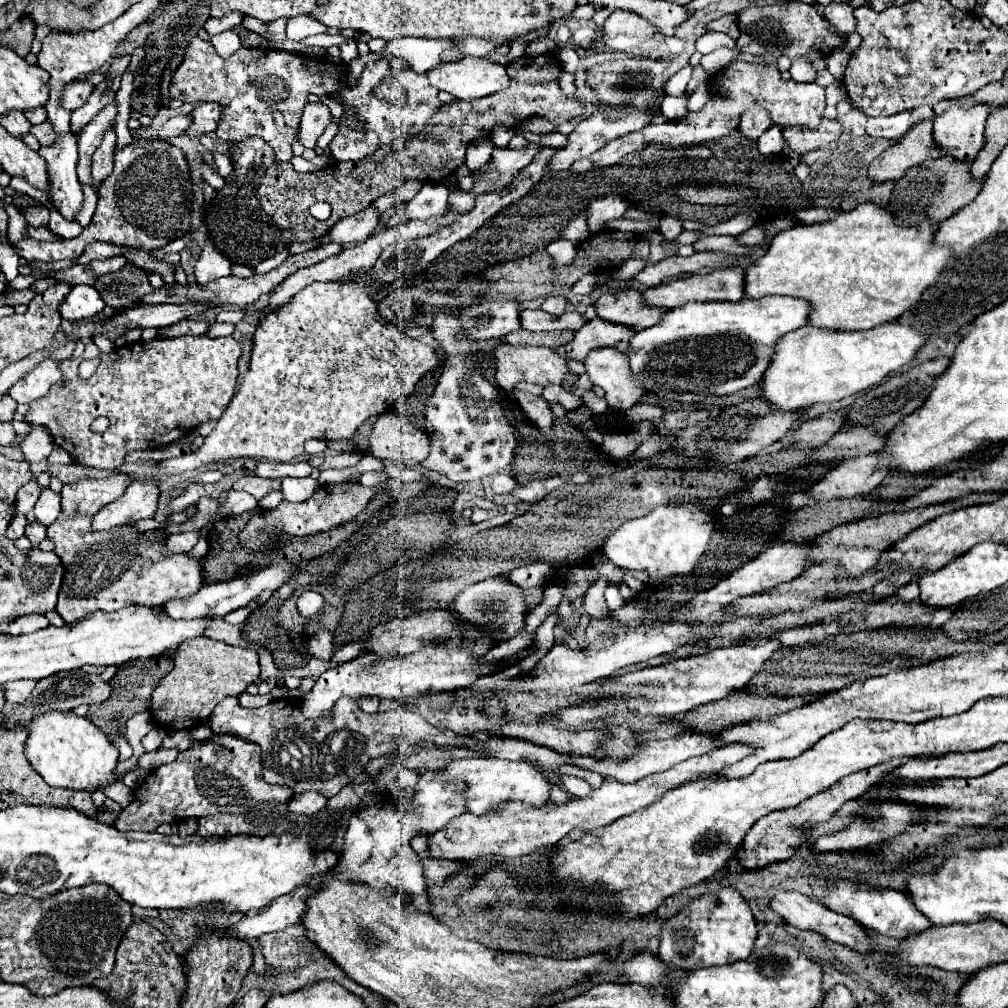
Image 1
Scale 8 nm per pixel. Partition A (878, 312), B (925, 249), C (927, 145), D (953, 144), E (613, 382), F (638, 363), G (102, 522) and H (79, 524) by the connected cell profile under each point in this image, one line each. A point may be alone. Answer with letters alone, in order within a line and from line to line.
A B
C
D
E
F
G
H

